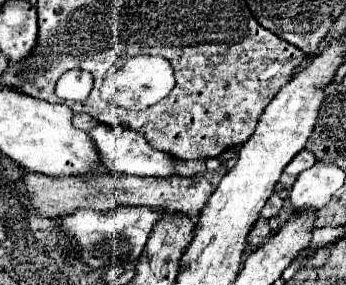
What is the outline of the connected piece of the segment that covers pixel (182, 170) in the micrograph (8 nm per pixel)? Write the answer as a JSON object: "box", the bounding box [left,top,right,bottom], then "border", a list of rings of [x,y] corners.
{"box":[175,160,205,176],"border":[[[195,160],[195,162],[175,162],[175,174],[177,176],[199,176],[205,172],[205,160]]]}

